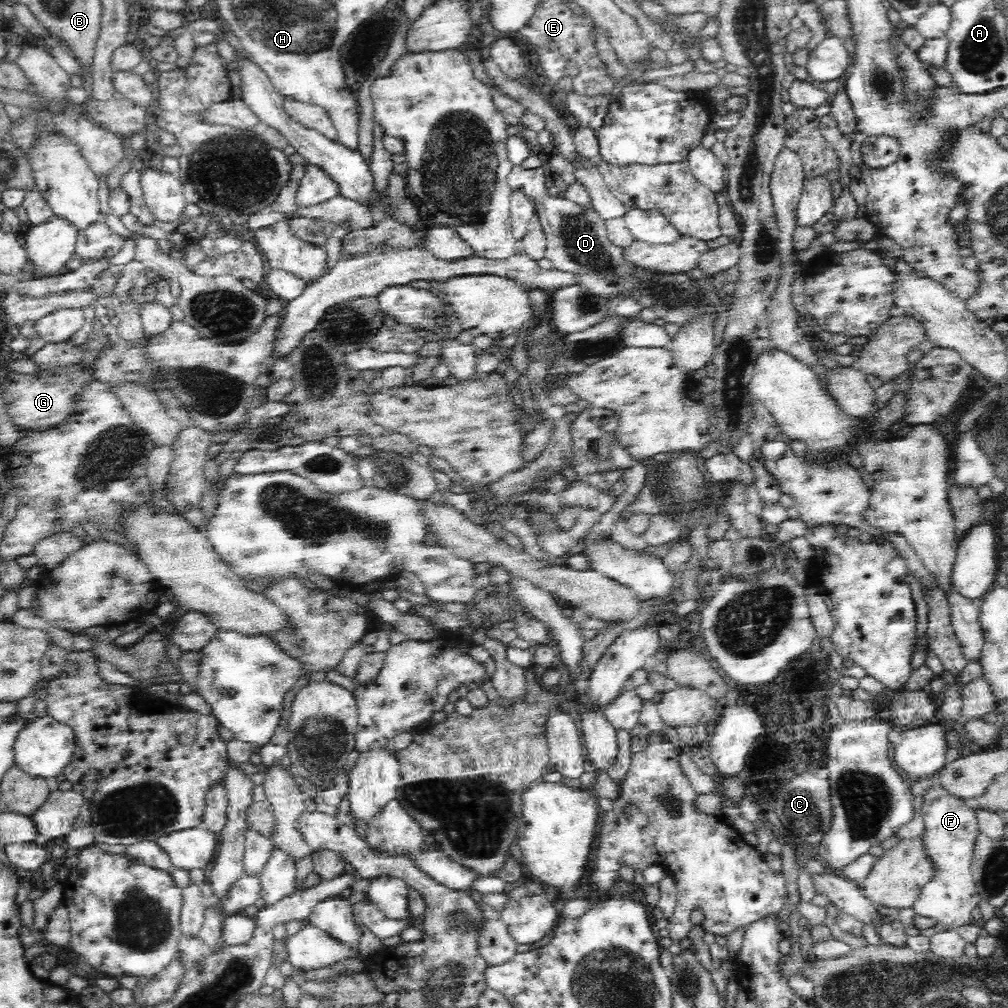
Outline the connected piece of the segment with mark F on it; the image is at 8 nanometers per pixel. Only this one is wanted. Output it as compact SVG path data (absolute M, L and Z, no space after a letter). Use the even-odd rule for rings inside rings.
M941 784L926 788L919 812L926 828L923 842L927 846L928 855L934 859L938 872L936 878L922 888L919 900L913 907L916 916L934 920L936 930L949 931L971 924L972 910L978 907L980 898L971 875L971 862L979 836L977 812L968 809L964 798L950 794Z

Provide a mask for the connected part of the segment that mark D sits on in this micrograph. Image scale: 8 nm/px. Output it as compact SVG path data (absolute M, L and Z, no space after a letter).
M516 166L508 176L508 183L515 192L521 192L534 200L536 215L540 218L546 240L544 258L548 258L554 264L554 269L572 274L578 287L582 287L598 299L636 299L642 309L650 308L656 313L657 318L662 318L666 323L670 322L674 327L678 326L679 330L705 315L716 317L715 325L720 328L724 308L713 306L702 290L695 285L689 273L662 273L634 265L632 259L626 259L626 249L610 241L605 220L599 217L593 207L585 210L569 202L563 195L547 189L544 183L547 177L546 166L534 169Z

